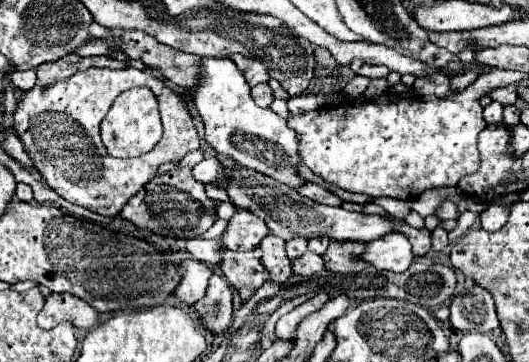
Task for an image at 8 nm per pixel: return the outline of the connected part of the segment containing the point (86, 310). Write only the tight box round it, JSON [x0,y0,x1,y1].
[37,293,99,329]

